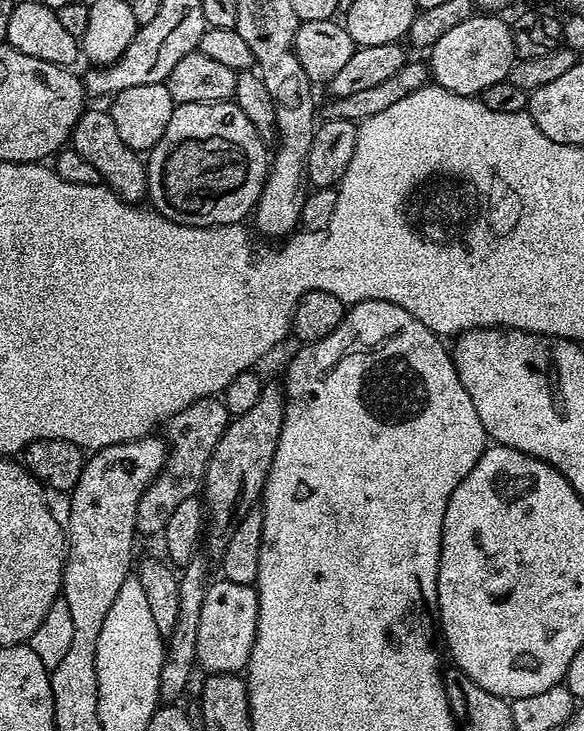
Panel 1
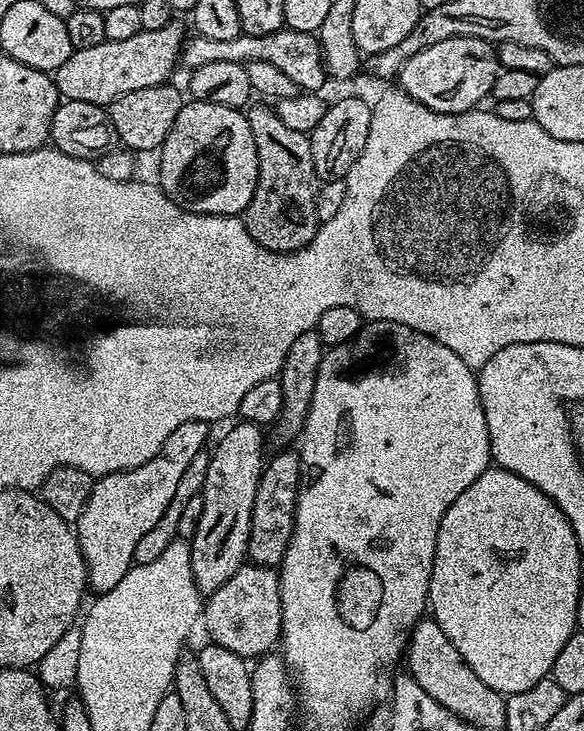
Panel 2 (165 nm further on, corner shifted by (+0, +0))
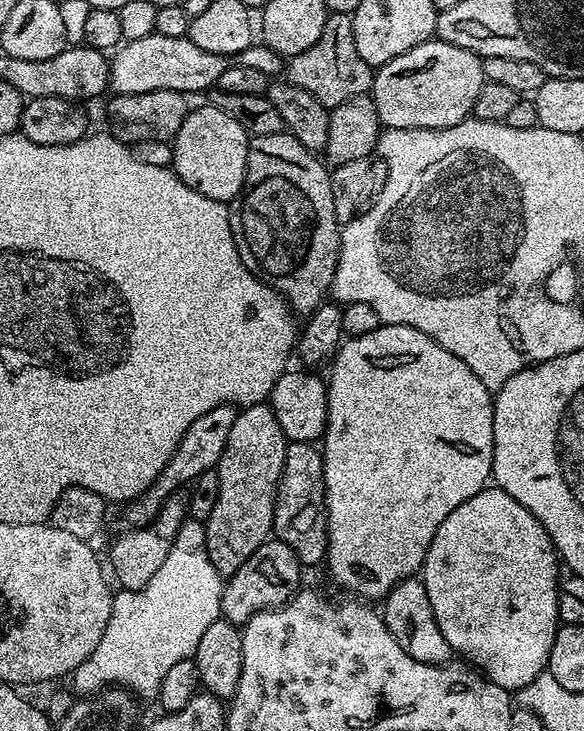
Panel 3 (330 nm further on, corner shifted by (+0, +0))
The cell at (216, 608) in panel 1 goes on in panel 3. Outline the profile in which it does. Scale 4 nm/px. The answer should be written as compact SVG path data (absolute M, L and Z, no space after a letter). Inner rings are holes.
M275 538L265 540L246 562L242 562L242 566L238 566L235 574L227 577L220 603L221 617L231 624L243 626L254 614L288 603L301 587L300 571L302 565L293 548Z

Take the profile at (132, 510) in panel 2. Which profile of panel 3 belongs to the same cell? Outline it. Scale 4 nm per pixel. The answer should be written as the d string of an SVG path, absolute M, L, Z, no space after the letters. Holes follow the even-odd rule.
M223 404L202 414L202 418L194 418L194 422L190 422L186 434L182 434L174 454L166 462L166 466L158 474L154 483L141 496L123 505L125 525L140 528L143 524L150 524L168 496L181 486L195 480L200 472L213 471L214 465L222 458L222 450L226 446L226 438L230 438L230 426L234 426L236 414L237 409L233 405Z

